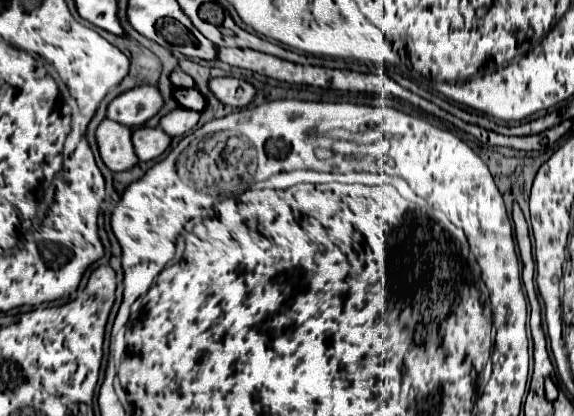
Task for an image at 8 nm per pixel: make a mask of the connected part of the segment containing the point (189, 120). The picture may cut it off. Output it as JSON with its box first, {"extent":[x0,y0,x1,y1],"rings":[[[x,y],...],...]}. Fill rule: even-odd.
{"extent":[160,108,200,136],"rings":[[[178,108],[178,110],[174,110],[174,112],[170,112],[168,116],[162,118],[160,128],[166,134],[170,134],[170,136],[184,136],[190,130],[196,128],[198,120],[200,120],[200,114],[198,112],[186,110],[186,108]]]}

